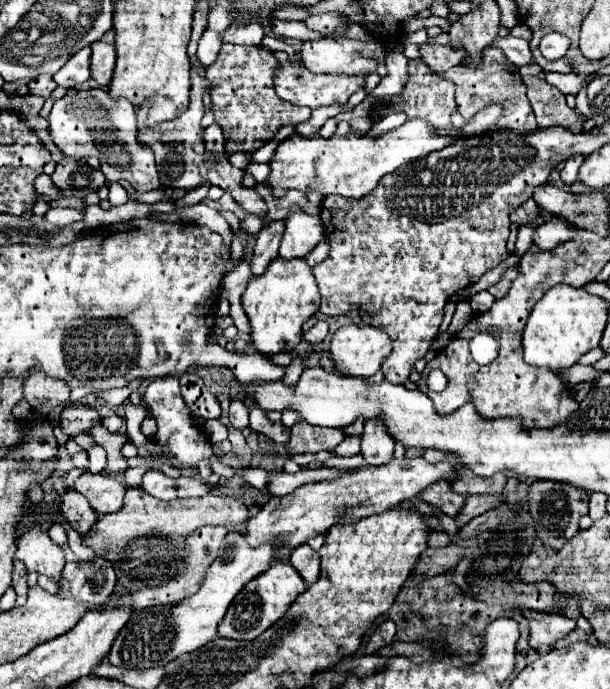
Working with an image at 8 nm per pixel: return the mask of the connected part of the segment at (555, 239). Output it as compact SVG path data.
M555 217L553 221L547 221L537 227L537 231L533 235L533 245L541 251L553 251L555 247L559 247L571 239L575 239L571 225L565 219Z

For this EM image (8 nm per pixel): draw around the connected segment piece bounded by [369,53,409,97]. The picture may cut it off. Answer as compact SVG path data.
M389 53L387 59L387 77L381 79L381 83L369 91L369 95L373 97L391 97L391 95L399 95L405 81L407 81L407 63L409 59L403 53Z

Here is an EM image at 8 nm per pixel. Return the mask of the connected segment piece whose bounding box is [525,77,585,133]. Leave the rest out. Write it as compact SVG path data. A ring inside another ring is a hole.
M537 77L525 79L525 85L527 85L527 97L531 101L531 107L535 111L535 117L541 129L559 125L573 133L583 131L585 117L579 115L575 109L567 107L565 95L557 87Z

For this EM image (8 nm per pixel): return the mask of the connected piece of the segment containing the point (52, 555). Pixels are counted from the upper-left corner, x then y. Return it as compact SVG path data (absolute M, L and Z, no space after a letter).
M39 525L31 527L29 531L25 531L19 537L19 545L17 545L17 559L21 559L29 571L47 575L47 577L61 577L63 565L65 565L65 557L63 557L63 549L59 545L55 545L47 531L41 529Z

